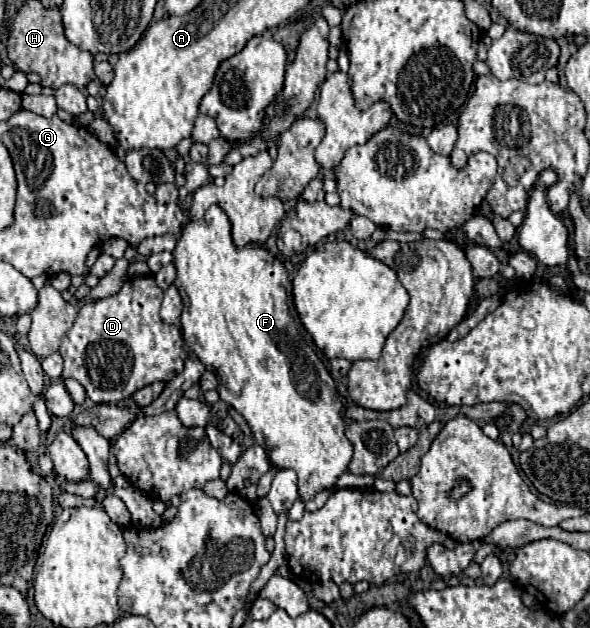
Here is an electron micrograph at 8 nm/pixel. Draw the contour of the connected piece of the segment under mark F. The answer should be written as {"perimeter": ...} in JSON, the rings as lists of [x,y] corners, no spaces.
{"perimeter":[[[212,205],[204,219],[190,221],[184,227],[174,249],[174,265],[178,271],[174,285],[184,301],[184,341],[204,363],[204,367],[214,371],[220,379],[220,399],[232,405],[246,419],[256,443],[266,451],[274,467],[296,471],[298,495],[304,503],[314,499],[316,493],[332,489],[338,477],[348,469],[354,449],[344,435],[346,423],[342,419],[342,403],[334,379],[318,359],[316,351],[312,351],[312,347],[302,339],[294,319],[288,313],[288,273],[284,265],[264,247],[234,247],[228,215],[218,205]]]}

